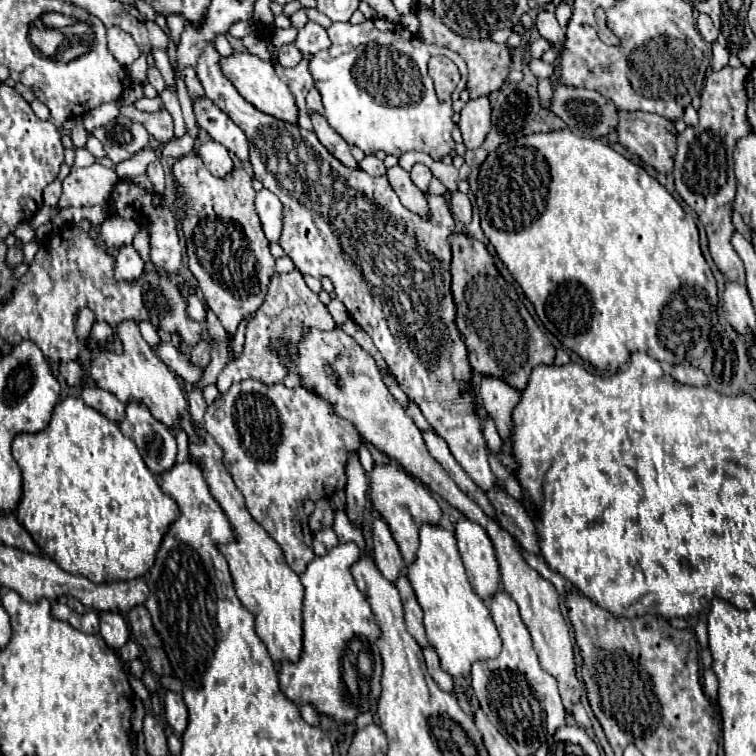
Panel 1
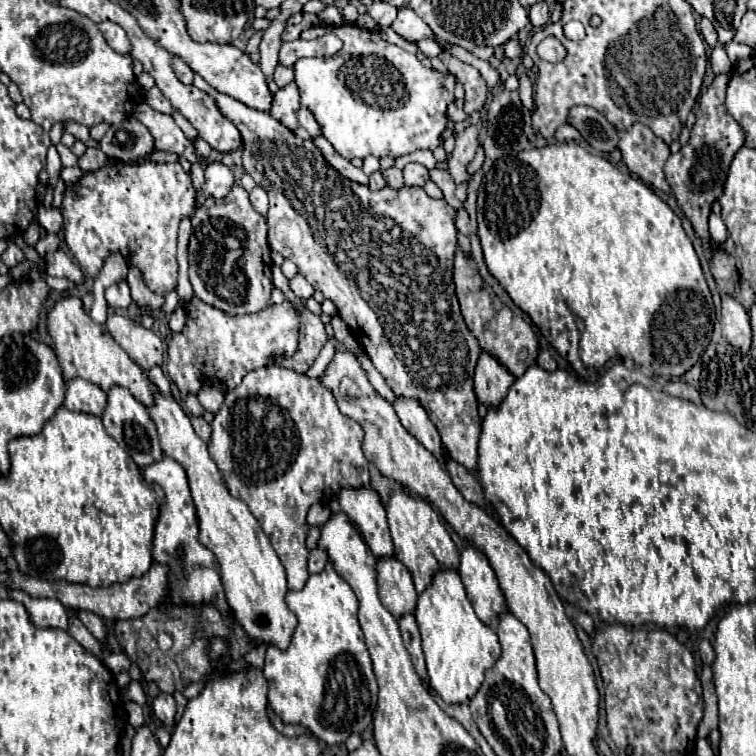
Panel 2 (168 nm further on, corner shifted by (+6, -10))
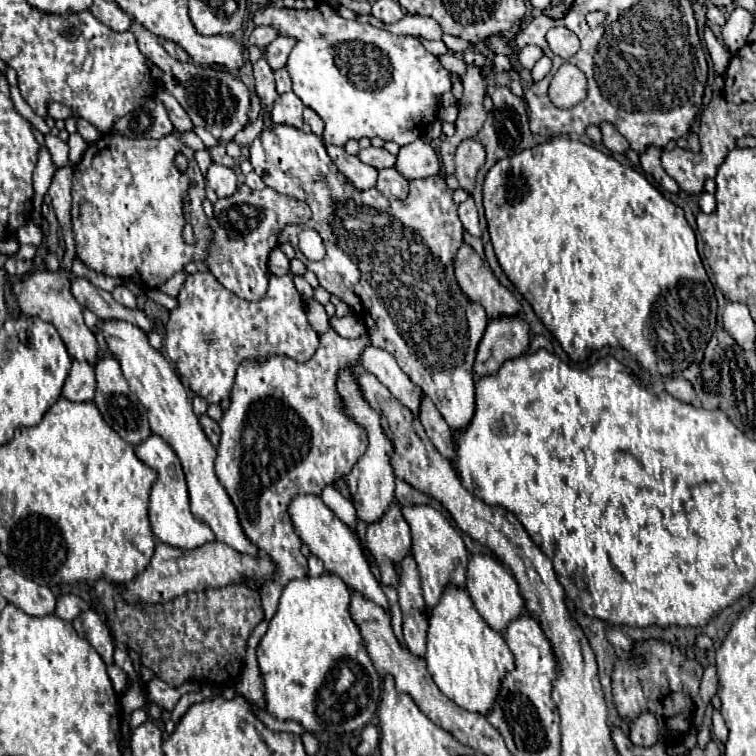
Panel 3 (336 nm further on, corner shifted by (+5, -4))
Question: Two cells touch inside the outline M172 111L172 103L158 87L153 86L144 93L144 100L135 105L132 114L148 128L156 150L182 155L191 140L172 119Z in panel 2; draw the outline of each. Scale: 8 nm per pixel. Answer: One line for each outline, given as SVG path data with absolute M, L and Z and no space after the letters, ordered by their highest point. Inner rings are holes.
M153 86L147 92L144 93L144 101L154 108L154 111L162 112L162 114L172 115L173 106L172 103L164 97L161 90Z
M143 100L135 105L132 114L148 128L156 150L182 155L182 151L190 145L191 140L176 125L172 115L154 111L146 101Z

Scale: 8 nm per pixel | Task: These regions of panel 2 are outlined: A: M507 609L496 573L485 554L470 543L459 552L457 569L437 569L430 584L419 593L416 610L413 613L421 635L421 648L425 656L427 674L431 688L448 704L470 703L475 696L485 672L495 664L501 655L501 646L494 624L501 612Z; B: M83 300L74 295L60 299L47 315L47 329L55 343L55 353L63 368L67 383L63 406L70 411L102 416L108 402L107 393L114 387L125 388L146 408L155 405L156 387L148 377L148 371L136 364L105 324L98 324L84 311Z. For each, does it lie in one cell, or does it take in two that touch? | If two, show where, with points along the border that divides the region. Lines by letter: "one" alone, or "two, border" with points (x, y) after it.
A: two, border (457, 569), (456, 571), (475, 615), (480, 620), (491, 625)
B: two, border (66, 382), (74, 377), (81, 377), (95, 383), (107, 392)

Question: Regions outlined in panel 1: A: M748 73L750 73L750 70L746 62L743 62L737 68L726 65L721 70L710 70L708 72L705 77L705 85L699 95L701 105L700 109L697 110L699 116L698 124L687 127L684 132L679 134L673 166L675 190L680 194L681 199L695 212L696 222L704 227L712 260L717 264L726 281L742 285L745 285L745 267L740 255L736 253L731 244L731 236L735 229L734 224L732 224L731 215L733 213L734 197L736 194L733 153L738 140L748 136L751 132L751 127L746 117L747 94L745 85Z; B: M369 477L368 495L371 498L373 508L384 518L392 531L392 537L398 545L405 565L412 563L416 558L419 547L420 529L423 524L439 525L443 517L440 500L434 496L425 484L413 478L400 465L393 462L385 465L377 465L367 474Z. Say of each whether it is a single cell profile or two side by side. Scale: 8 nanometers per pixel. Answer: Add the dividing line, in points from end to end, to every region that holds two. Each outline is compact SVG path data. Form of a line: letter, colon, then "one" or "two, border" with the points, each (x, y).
A: one
B: one

